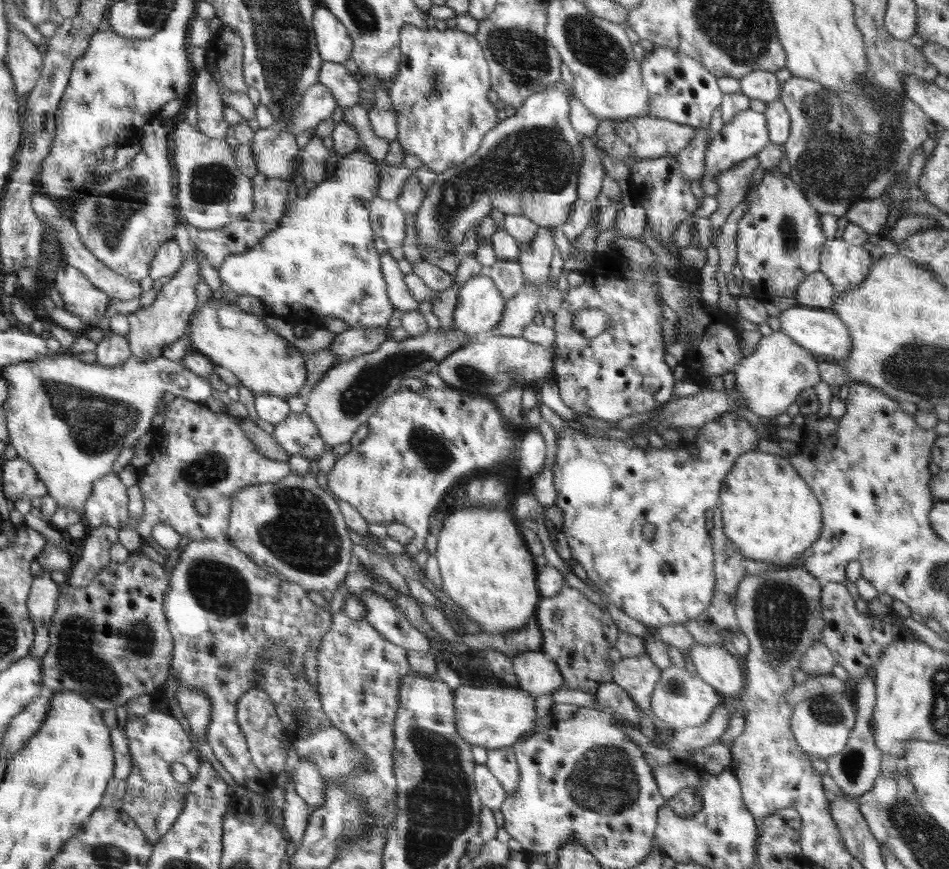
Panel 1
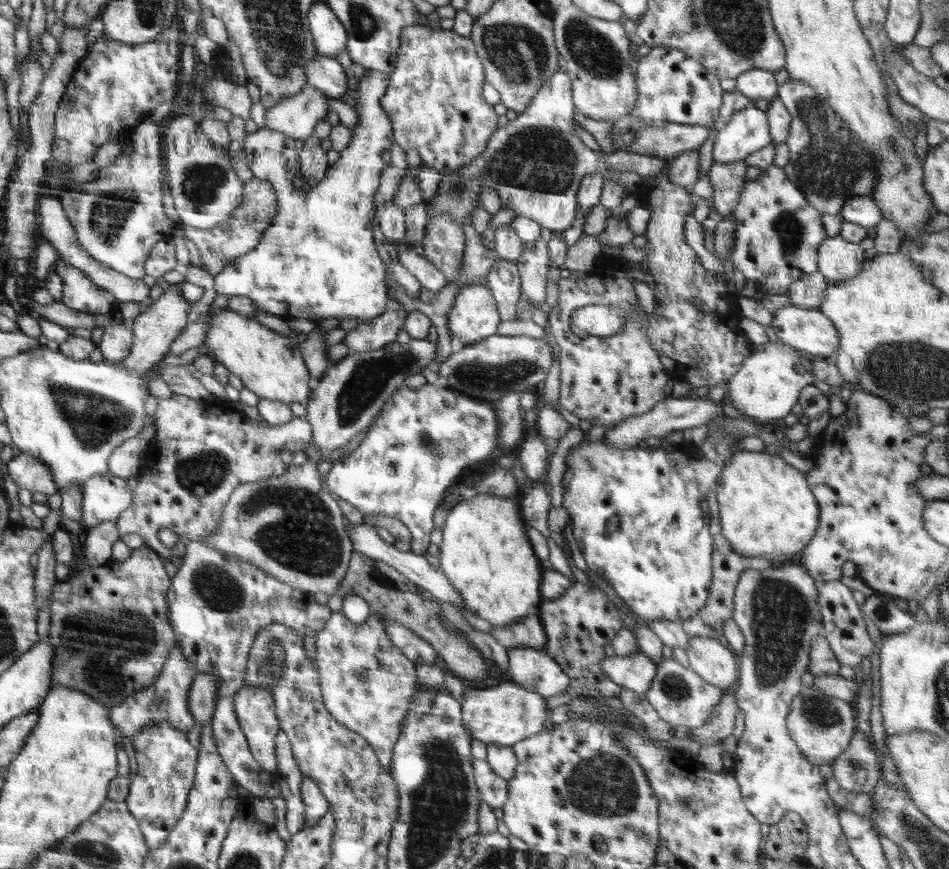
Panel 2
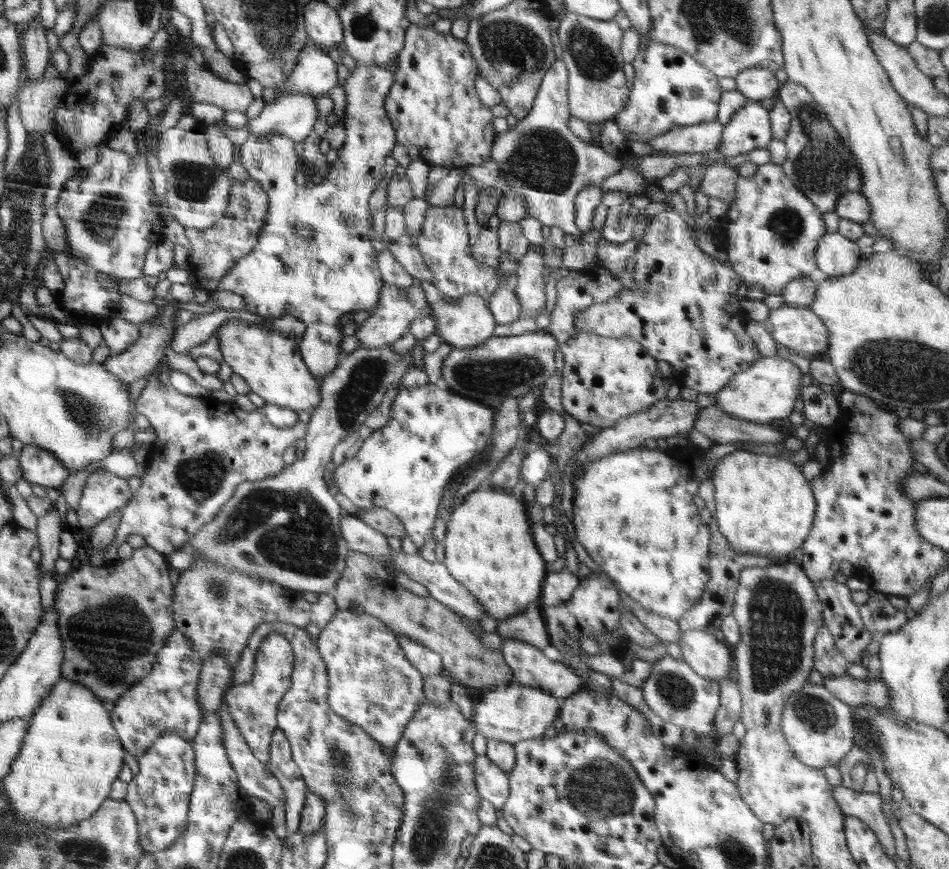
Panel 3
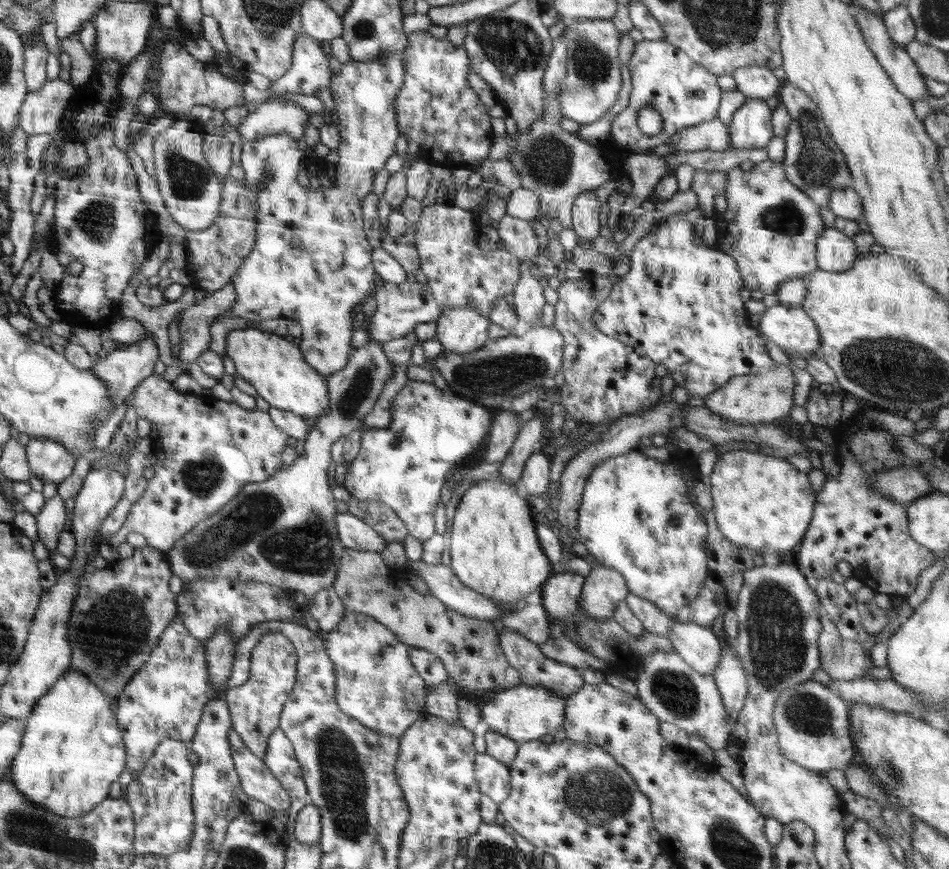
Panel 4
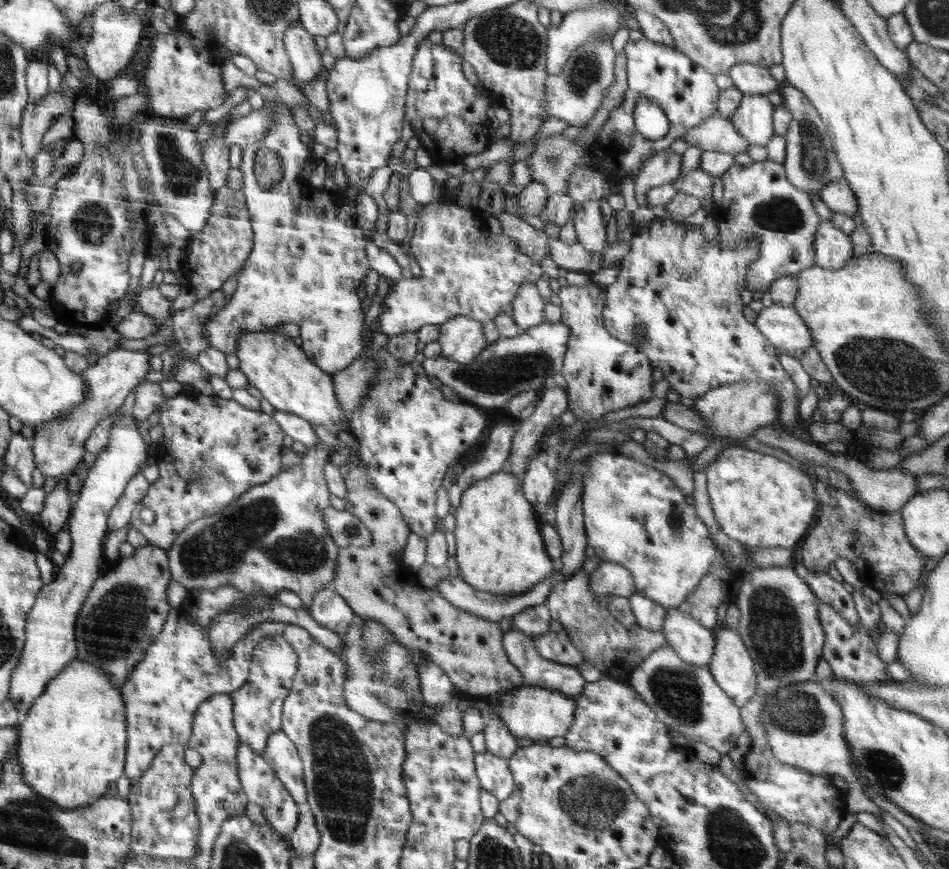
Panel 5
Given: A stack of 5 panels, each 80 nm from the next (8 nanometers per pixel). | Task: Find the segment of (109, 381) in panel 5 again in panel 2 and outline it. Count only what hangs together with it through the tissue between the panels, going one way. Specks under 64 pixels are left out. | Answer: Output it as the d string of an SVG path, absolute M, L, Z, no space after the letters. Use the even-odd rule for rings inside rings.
M169 284L166 292L158 298L148 309L144 309L138 318L129 324L134 333L134 343L131 354L119 362L121 367L127 368L131 373L146 373L158 364L169 352L172 342L184 331L189 324L188 311L191 304L178 292L178 284ZM22 452L7 462L7 474L20 489L43 496L57 493L57 484L53 481L53 472L37 458Z

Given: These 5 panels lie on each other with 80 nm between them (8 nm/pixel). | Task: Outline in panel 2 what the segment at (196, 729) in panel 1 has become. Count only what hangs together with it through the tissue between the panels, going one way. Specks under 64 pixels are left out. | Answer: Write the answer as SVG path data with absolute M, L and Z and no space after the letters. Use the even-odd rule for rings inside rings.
M203 672L195 676L187 696L189 711L193 713L198 726L210 723L216 704L216 681L213 672Z

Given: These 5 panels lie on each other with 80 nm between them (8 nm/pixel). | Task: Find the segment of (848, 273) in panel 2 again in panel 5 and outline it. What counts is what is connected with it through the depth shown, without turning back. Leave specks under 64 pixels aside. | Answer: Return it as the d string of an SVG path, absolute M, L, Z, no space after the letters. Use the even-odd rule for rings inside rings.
M830 221L818 225L815 236L815 265L824 269L840 269L853 257L849 235Z

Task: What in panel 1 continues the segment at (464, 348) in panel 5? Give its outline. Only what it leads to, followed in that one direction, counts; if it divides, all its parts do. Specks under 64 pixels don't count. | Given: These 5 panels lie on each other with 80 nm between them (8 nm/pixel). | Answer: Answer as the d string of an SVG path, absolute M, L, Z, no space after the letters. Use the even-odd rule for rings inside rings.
M487 272L470 278L458 294L453 325L471 341L489 336L502 320L504 300Z

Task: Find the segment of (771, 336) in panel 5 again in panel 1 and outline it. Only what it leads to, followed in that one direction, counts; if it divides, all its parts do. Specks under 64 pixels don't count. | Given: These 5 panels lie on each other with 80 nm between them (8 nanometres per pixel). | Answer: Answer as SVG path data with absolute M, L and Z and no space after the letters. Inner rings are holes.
M796 305L794 308L783 310L778 316L780 332L786 334L792 342L799 344L800 347L812 351L817 359L838 363L842 367L849 356L851 342L846 326L842 324L842 320L838 320L838 316L834 316L834 313L830 309Z

